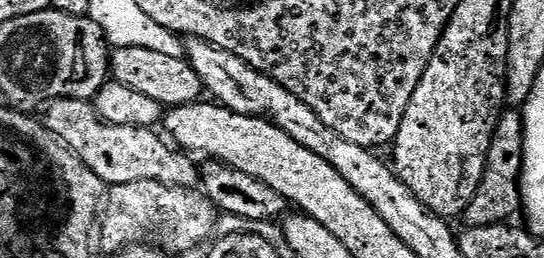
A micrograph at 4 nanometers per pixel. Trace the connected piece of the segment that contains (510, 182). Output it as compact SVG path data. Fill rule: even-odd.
M507 110L500 115L489 146L487 165L479 183L477 194L464 210L461 220L467 228L488 228L503 224L521 208L521 177L523 175L523 114L519 110Z

